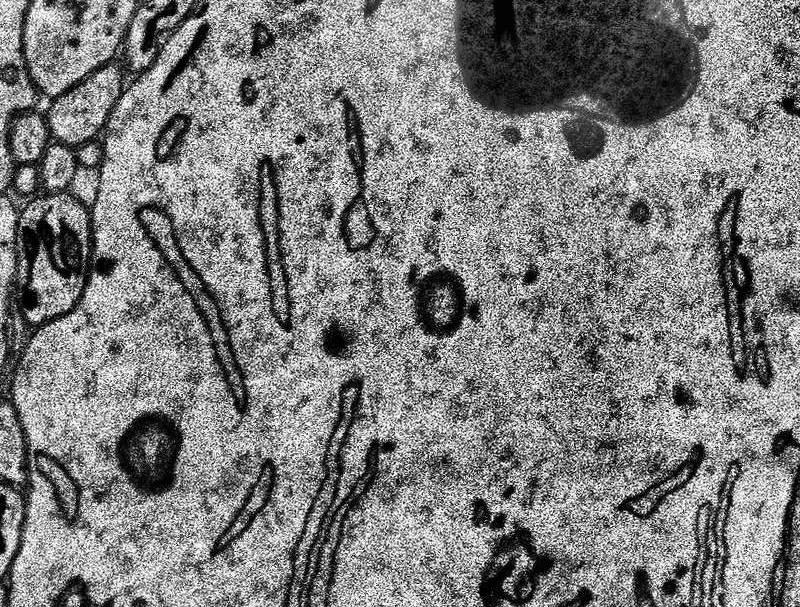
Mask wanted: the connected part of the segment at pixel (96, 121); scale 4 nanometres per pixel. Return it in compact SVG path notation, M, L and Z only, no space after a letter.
M113 62L90 74L90 78L74 86L74 90L55 97L51 101L52 109L47 109L46 112L53 141L77 150L92 141L99 141L105 135L110 118L124 93L124 76L126 77L125 69L119 63Z

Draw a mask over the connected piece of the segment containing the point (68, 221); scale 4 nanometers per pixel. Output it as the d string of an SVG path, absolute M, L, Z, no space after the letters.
M44 194L23 213L22 224L32 235L32 261L27 261L28 292L32 297L24 304L24 316L32 326L49 324L70 314L82 302L82 294L88 285L88 277L94 267L94 245L92 243L92 214L89 205L64 194Z

